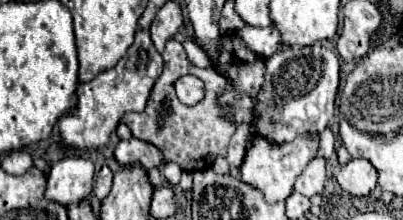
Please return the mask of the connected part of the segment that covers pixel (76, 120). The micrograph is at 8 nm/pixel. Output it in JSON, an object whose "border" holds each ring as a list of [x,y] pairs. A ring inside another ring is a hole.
{"border":[[[148,30],[136,32],[132,46],[128,48],[126,56],[110,70],[100,72],[90,82],[82,82],[78,86],[78,106],[72,116],[64,116],[58,122],[60,130],[60,144],[62,150],[98,150],[108,146],[112,132],[116,130],[118,122],[128,112],[142,112],[150,90],[162,72],[162,56],[154,50]]]}

